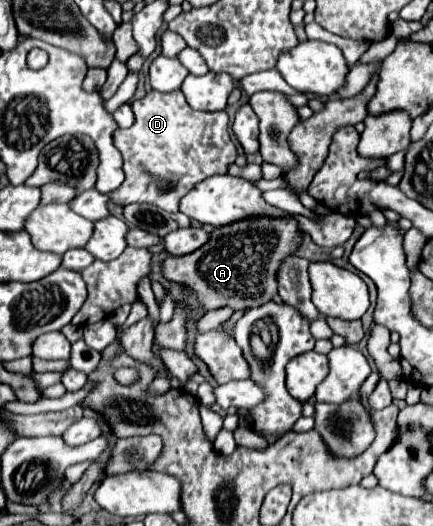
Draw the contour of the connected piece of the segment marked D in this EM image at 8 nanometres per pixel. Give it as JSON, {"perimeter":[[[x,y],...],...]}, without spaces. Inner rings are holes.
{"perimeter":[[[152,90],[144,98],[134,100],[132,110],[136,122],[128,130],[114,132],[114,146],[124,158],[126,180],[108,194],[112,204],[156,204],[166,212],[178,212],[178,202],[188,190],[208,176],[226,174],[228,164],[236,160],[226,112],[190,110],[180,90]]]}

